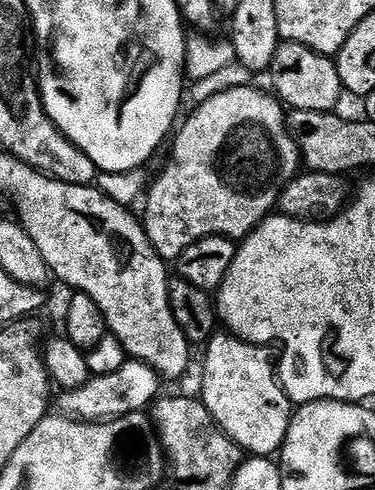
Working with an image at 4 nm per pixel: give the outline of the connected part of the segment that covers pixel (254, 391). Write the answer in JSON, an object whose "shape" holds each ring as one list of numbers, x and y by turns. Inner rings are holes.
{"shape":[[217,332,213,334,217,340,217,352,213,352,213,360,203,360,201,364,201,393,199,398,205,408,213,416,213,420,220,428,234,441,242,451,255,458,269,458,276,455,285,445,286,436,290,430,290,422,285,420,285,412,273,412,273,408,277,408,277,404,285,404,285,408,292,405,290,397,281,400,285,392,282,385,277,388,269,388,269,384,265,384,265,376,269,376,269,380,273,380,276,384,279,380,277,371,277,362,270,347,260,345,257,352,253,352,253,360,257,360,257,364,249,364,249,347,251,343,247,343,245,348,241,348,241,339,237,344,229,344,229,348,225,348,225,344,221,344,221,340,231,340,235,335,230,332],[265,350,265,364,269,364,269,368,265,368,265,364,261,364,261,352]]}

